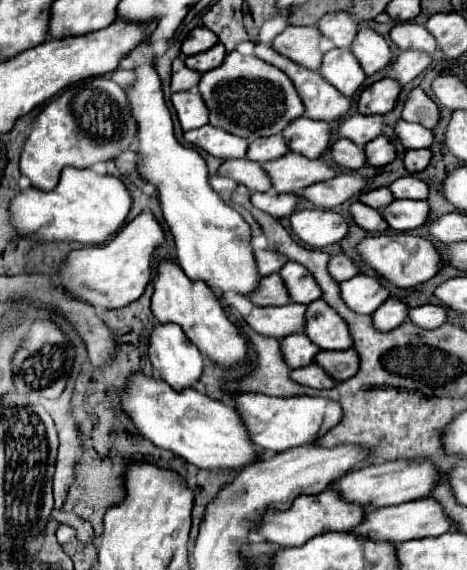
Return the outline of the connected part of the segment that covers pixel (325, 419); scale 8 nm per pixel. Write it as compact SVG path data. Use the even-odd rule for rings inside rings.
M239 393L235 399L237 409L241 411L241 419L249 431L251 441L267 451L287 451L299 445L315 443L323 437L331 427L339 425L343 419L343 409L337 401L325 397L265 397L261 393Z

